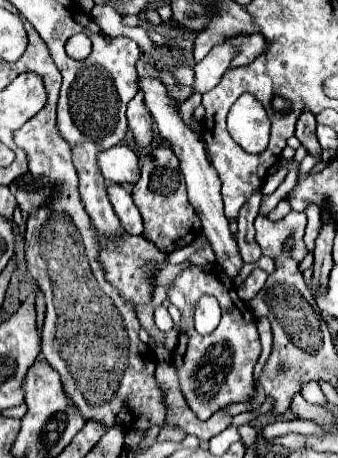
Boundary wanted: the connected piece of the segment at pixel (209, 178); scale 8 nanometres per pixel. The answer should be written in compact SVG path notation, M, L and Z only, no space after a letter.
M142 76L138 78L138 88L144 92L144 104L148 108L148 112L152 114L152 118L156 120L158 124L158 130L160 130L160 136L164 140L170 142L170 148L174 150L174 154L178 156L180 160L180 168L186 176L186 186L188 186L188 198L196 210L196 214L200 216L202 220L202 232L208 236L210 244L212 244L212 250L216 252L216 258L222 266L222 270L232 278L240 272L242 268L242 258L238 254L238 246L236 246L236 240L232 238L232 232L228 230L228 220L224 218L224 210L222 210L222 196L220 196L220 180L218 180L218 174L216 170L210 166L208 162L208 156L206 156L206 150L204 150L204 142L202 138L192 132L182 116L180 116L180 110L178 110L178 100L172 98L166 90L166 86L158 80L158 78L148 78L148 76Z

